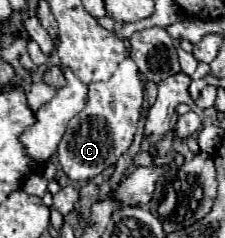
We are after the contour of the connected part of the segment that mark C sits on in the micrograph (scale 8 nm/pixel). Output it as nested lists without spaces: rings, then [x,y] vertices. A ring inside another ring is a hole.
[[[125,58],[109,80],[93,82],[87,86],[87,90],[89,94],[85,108],[81,110],[81,114],[69,120],[67,132],[63,134],[57,148],[57,160],[63,172],[73,182],[89,180],[117,162],[117,158],[129,148],[135,136],[143,106],[143,86],[139,80],[139,70],[131,58]]]

